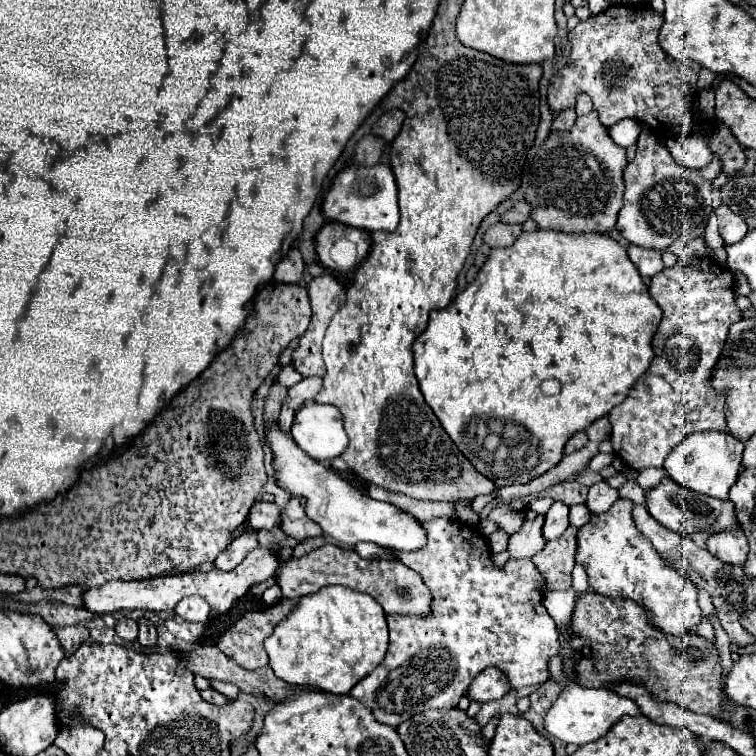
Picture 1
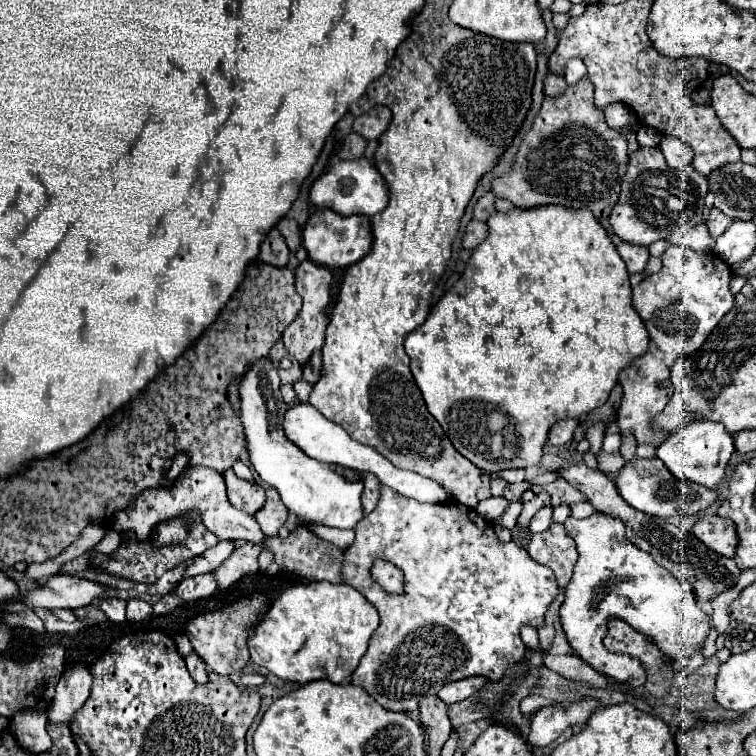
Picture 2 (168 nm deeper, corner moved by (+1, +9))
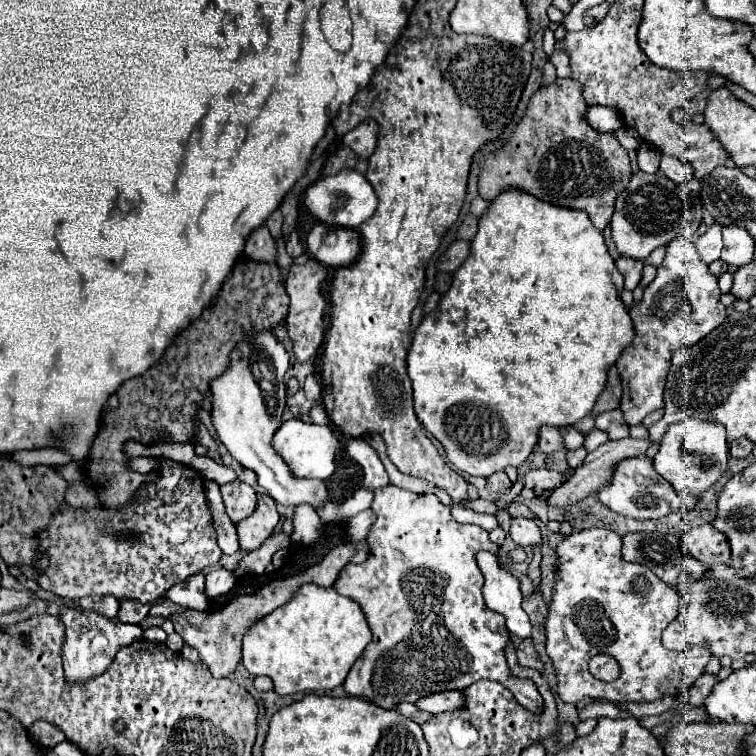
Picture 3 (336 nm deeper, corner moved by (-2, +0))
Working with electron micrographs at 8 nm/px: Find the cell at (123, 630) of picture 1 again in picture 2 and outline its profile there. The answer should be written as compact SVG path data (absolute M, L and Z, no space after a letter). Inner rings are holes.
M102 598L98 608L112 620L114 624L122 624L126 620L126 600L124 598Z

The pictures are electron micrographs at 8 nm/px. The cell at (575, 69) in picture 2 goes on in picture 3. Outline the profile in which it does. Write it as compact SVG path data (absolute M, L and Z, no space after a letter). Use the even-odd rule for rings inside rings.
M553 51L553 55L549 57L551 63L555 63L557 67L557 77L571 77L569 75L569 57L561 51Z

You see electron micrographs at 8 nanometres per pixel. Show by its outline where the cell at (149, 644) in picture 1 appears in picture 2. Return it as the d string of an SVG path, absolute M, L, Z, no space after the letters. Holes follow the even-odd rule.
M128 600L126 606L126 618L128 622L140 622L152 616L152 606L144 600Z

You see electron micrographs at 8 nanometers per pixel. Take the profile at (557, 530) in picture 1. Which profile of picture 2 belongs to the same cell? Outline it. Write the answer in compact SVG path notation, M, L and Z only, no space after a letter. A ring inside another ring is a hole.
M546 506L542 508L540 512L536 512L530 520L530 532L536 534L536 532L544 532L548 526L552 524L552 506Z

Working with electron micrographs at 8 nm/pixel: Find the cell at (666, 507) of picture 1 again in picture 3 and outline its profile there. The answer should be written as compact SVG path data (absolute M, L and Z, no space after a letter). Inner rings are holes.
M645 455L625 459L625 463L619 463L615 469L613 483L609 487L603 487L597 493L597 497L611 511L633 519L661 519L677 511L691 511L699 503L697 497L687 497L687 495L681 495L679 491L673 491L673 485L665 483L665 479L661 479L657 471L653 471L653 461Z

